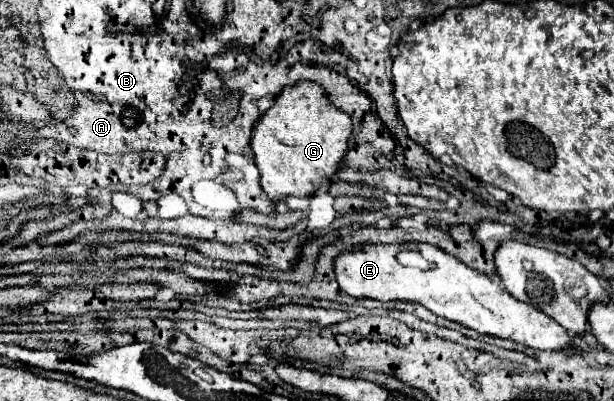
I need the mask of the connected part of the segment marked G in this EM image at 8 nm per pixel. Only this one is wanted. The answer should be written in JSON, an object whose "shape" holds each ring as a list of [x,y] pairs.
{"shape":[[[300,82],[288,86],[268,108],[252,130],[254,162],[260,170],[260,186],[276,204],[288,196],[308,198],[324,182],[332,180],[340,168],[352,134],[352,120],[342,110],[334,108],[322,86],[314,82]]]}

